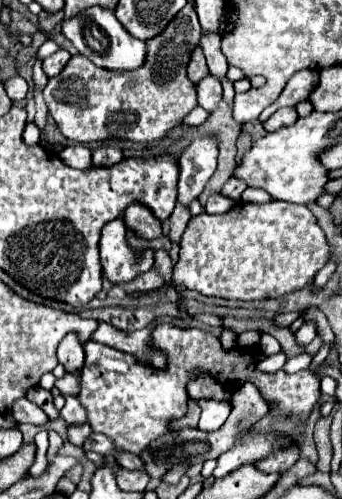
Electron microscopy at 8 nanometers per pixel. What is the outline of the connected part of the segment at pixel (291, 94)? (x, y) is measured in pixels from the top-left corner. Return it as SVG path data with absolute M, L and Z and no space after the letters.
M304 69L304 71L295 73L284 87L284 91L280 93L280 97L258 117L258 121L264 123L270 115L274 115L274 111L296 105L302 99L308 99L310 91L318 85L319 75L319 71L312 69Z

